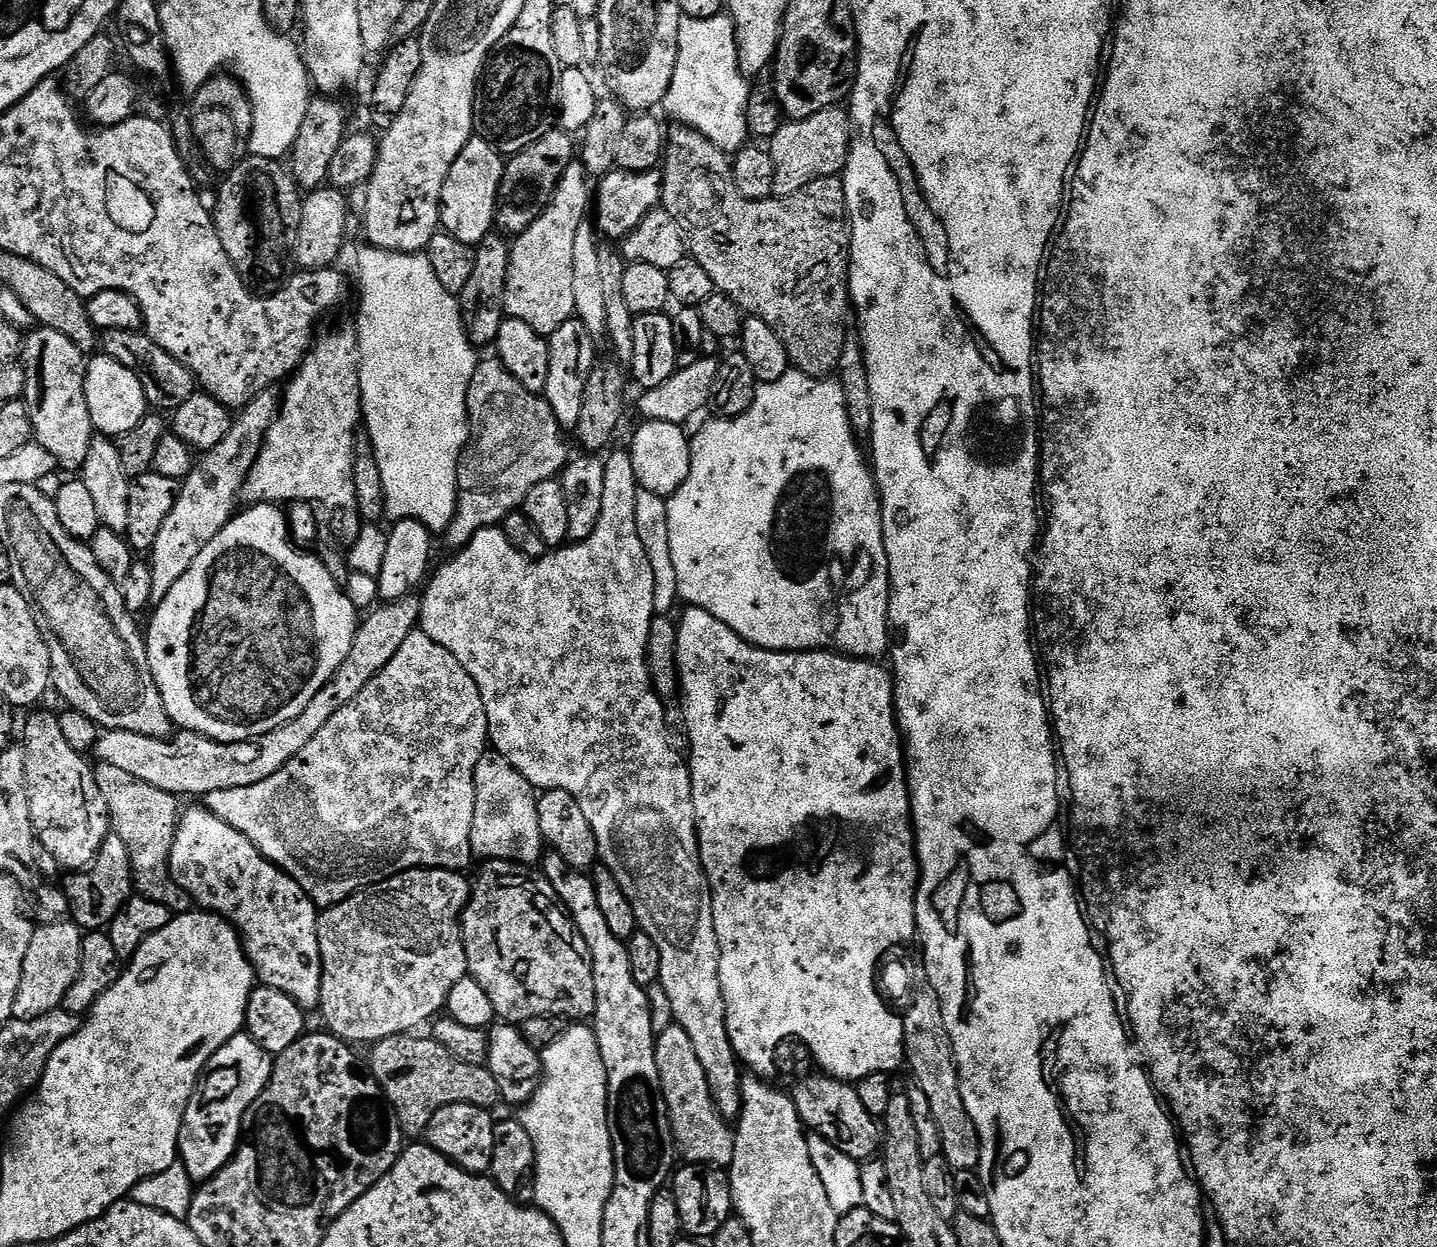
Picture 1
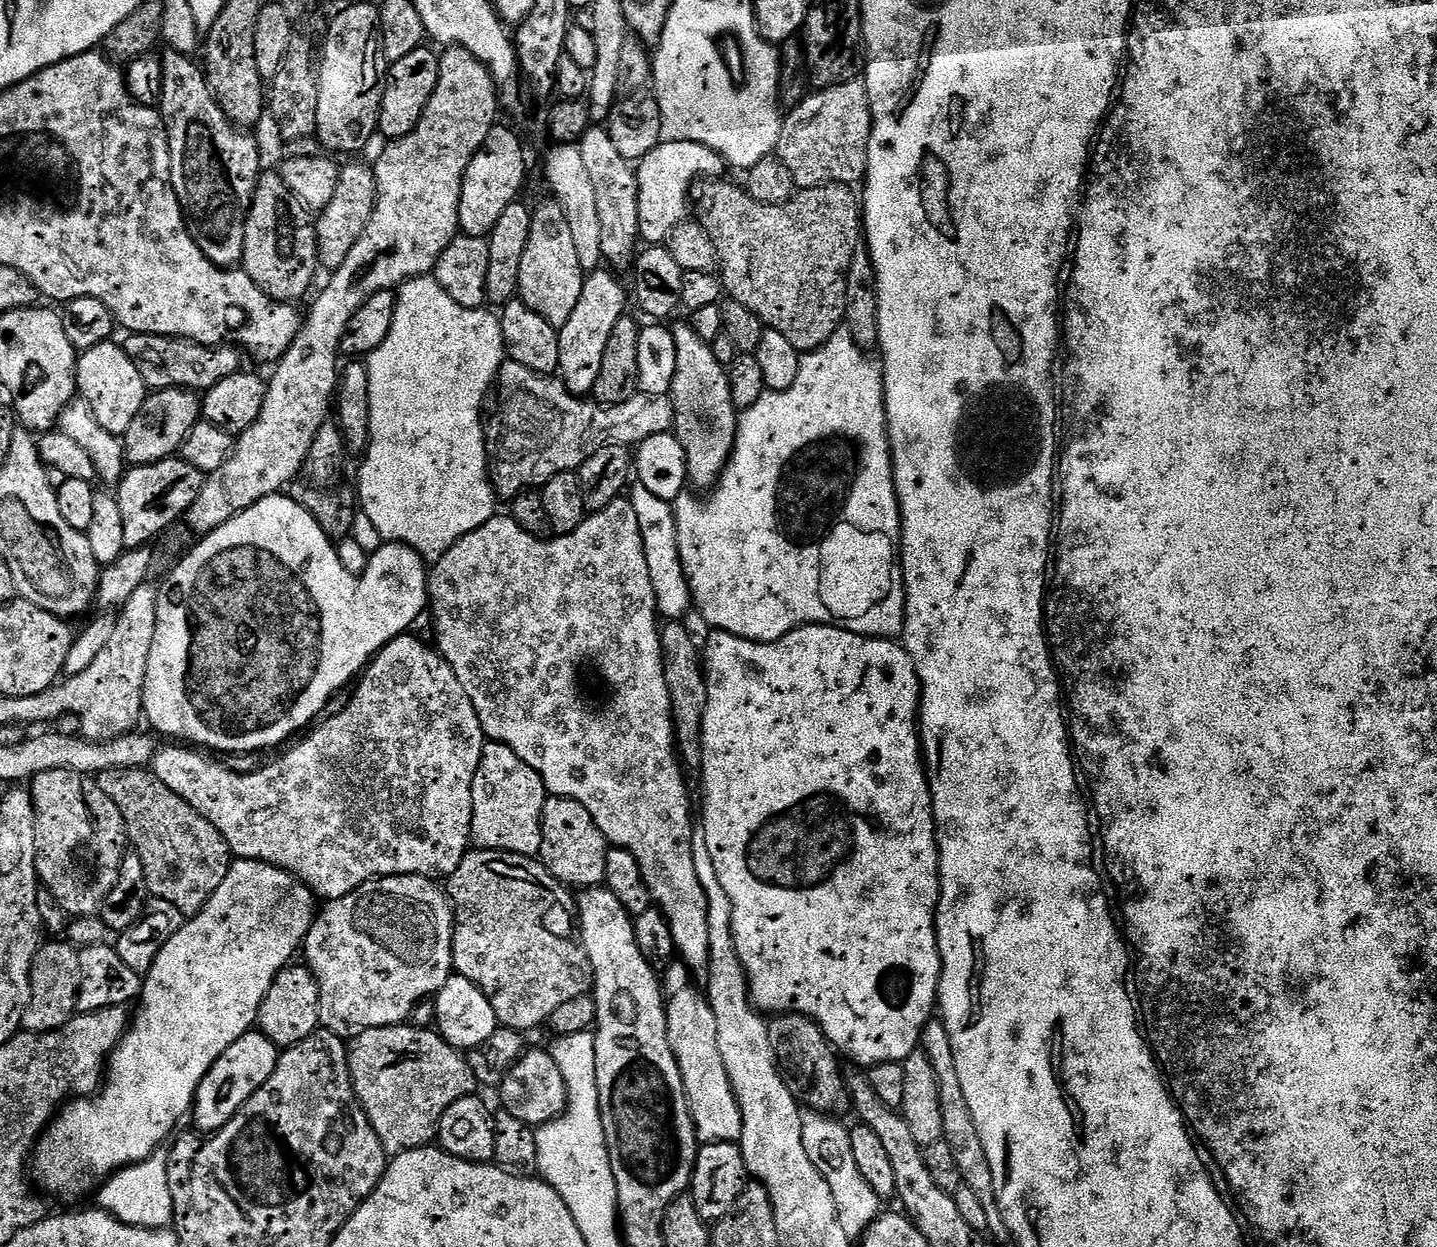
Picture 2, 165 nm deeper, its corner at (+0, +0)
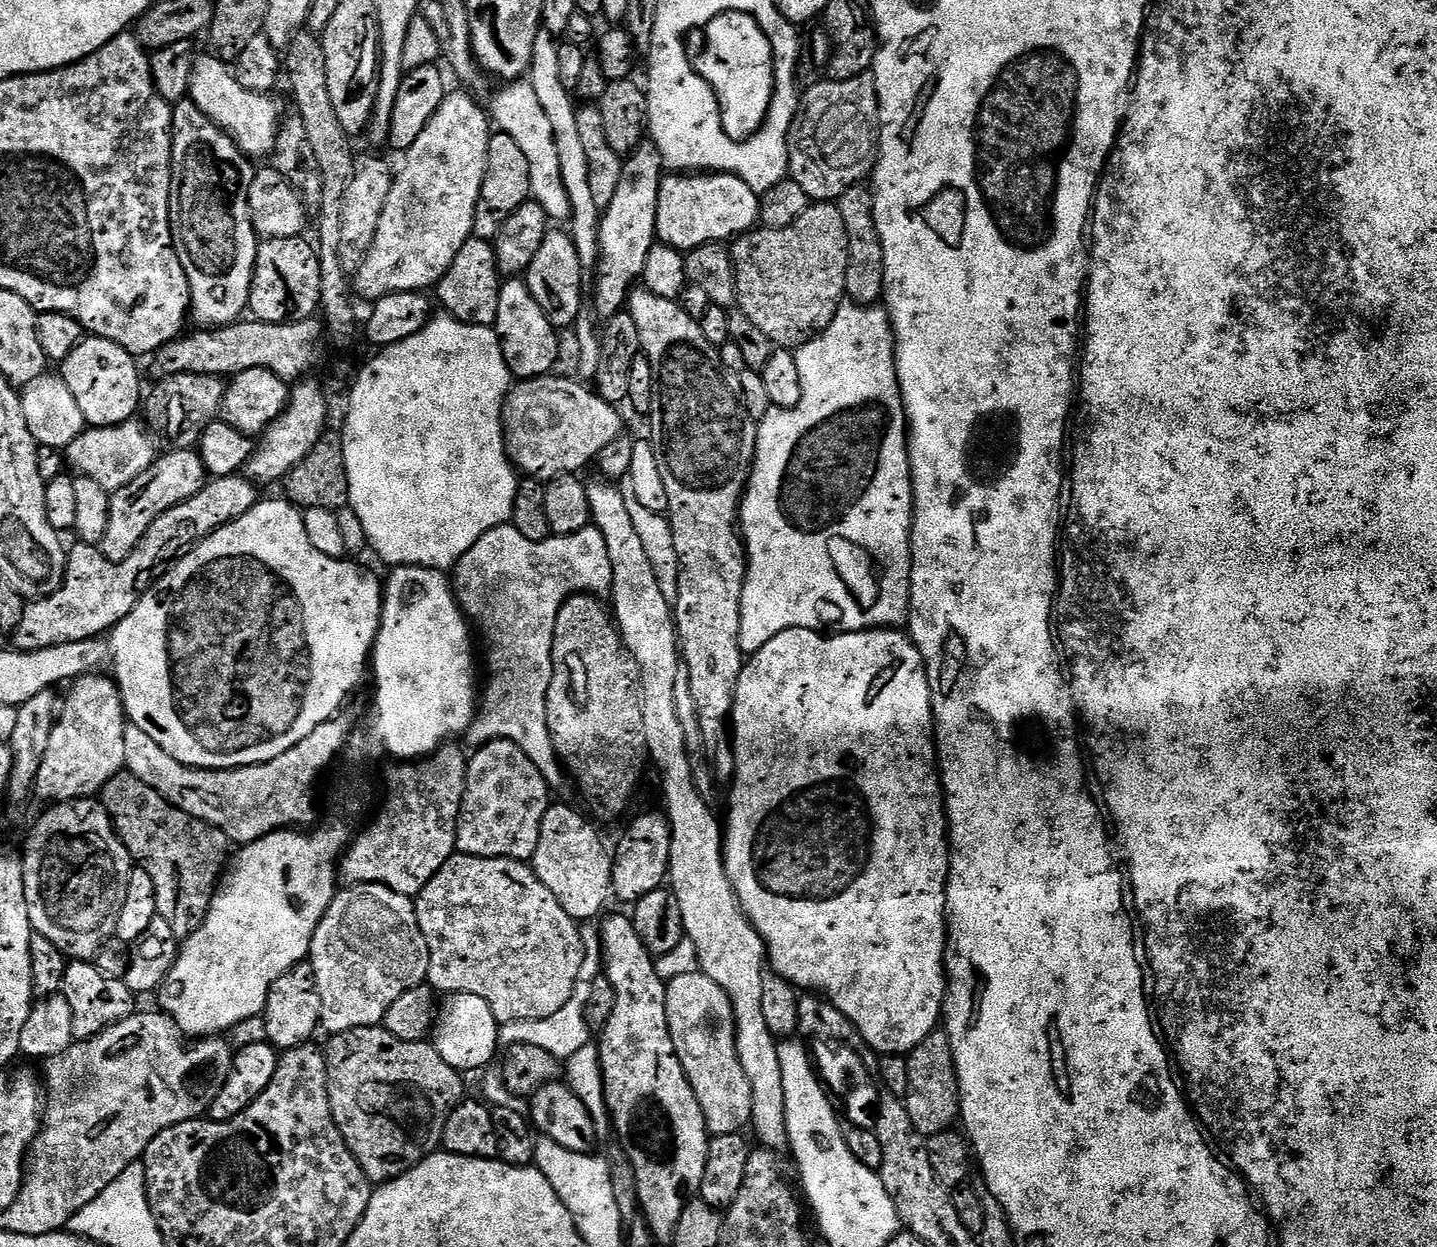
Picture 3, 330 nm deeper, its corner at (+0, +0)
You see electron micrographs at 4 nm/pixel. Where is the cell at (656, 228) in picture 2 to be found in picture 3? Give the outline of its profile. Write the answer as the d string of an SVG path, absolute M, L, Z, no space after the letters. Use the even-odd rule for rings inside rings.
M729 172L668 174L660 184L656 238L679 252L686 254L703 244L731 242L760 223L760 196Z

